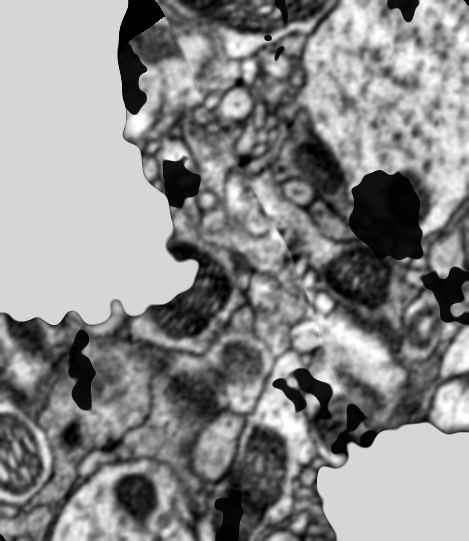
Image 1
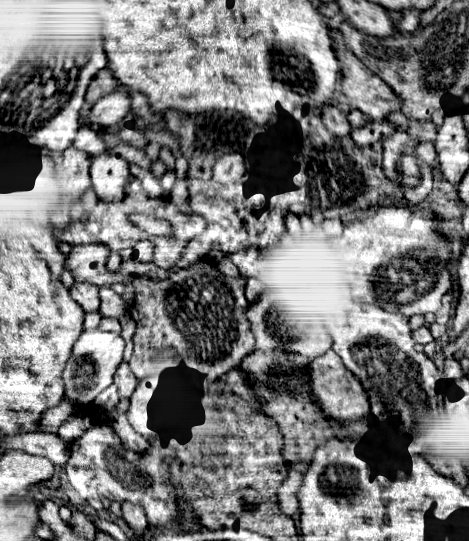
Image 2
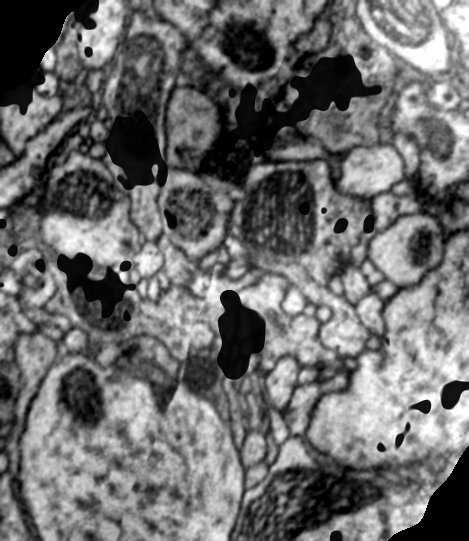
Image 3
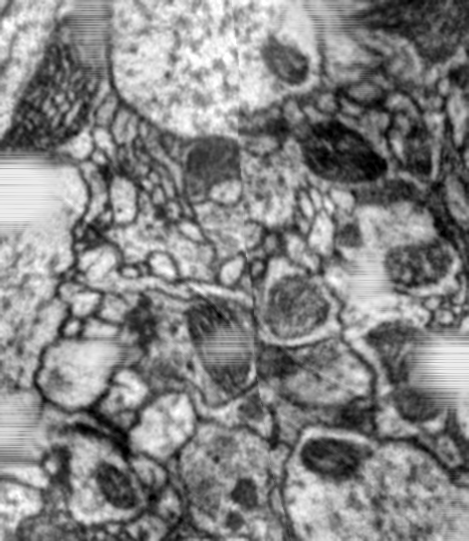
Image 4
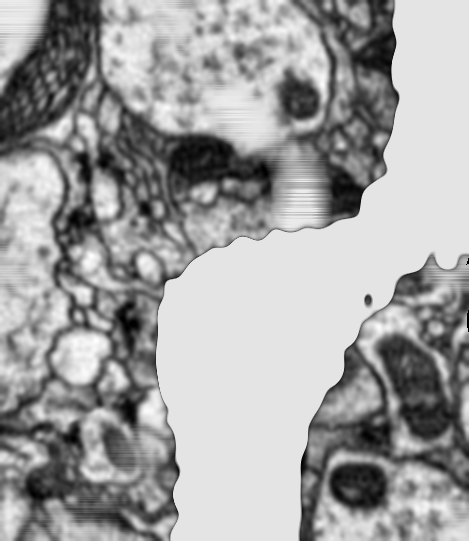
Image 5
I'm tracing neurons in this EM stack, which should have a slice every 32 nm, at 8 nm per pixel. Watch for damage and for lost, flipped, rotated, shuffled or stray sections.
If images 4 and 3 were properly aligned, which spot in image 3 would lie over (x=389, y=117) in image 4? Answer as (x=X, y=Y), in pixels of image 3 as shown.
(x=44, y=304)

